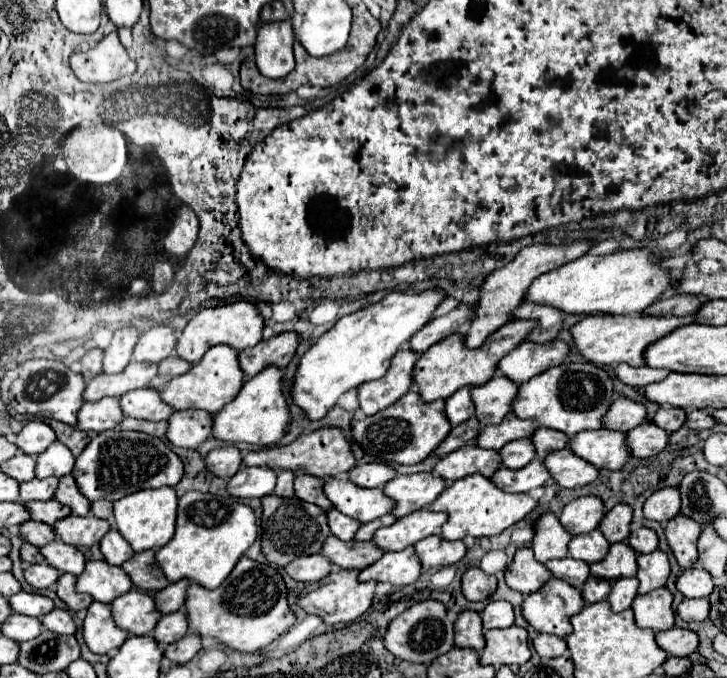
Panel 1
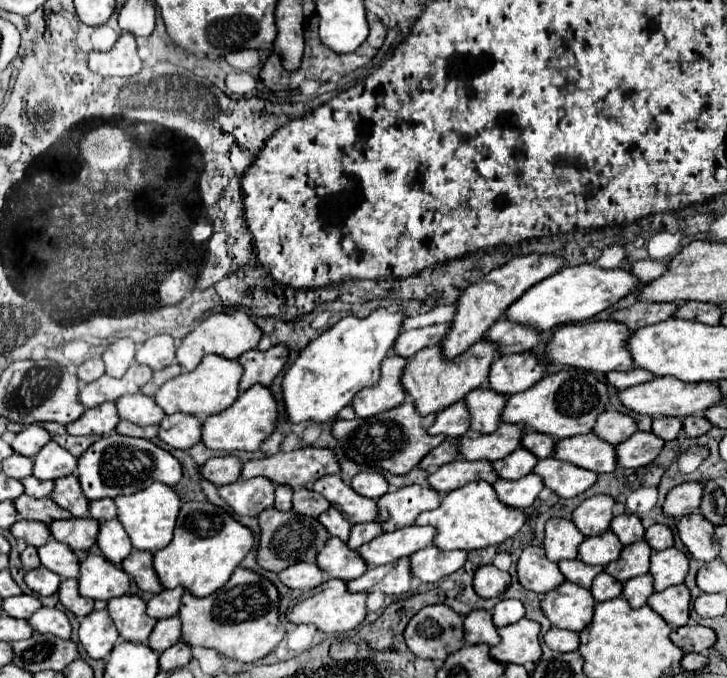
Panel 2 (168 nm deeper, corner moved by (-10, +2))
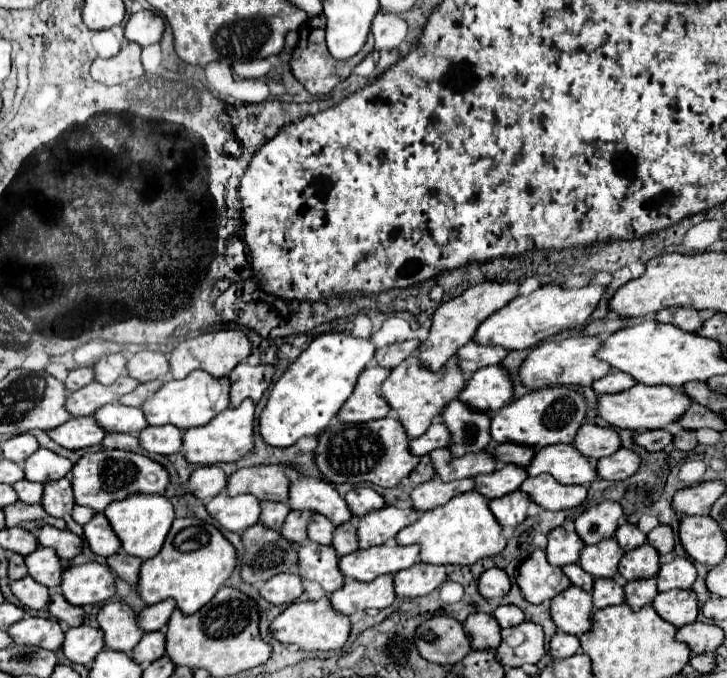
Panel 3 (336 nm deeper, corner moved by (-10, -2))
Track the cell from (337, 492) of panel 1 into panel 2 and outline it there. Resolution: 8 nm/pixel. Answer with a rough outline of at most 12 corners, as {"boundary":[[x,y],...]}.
{"boundary":[[339,475],[313,483],[351,523],[375,521],[377,501]]}

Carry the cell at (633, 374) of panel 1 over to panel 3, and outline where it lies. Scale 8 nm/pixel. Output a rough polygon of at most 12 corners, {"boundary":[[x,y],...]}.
{"boundary":[[611,371],[591,387],[597,395],[619,393],[635,381],[625,373]]}

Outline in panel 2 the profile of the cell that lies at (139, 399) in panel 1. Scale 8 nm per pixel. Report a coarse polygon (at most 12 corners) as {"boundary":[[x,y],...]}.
{"boundary":[[143,393],[115,401],[121,419],[161,423],[163,409]]}

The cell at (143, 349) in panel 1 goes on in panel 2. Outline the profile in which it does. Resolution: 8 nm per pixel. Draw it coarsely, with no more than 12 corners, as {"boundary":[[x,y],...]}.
{"boundary":[[149,337],[137,349],[137,363],[153,371],[175,361],[175,339]]}

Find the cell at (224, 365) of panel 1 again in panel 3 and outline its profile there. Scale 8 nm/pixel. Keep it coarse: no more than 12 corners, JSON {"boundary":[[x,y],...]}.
{"boundary":[[229,379],[167,381],[141,411],[181,431],[229,407]]}

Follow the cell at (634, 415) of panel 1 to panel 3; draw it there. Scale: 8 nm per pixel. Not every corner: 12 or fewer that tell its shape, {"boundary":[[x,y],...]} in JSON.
{"boundary":[[583,423],[571,445],[587,459],[615,453],[611,427]]}

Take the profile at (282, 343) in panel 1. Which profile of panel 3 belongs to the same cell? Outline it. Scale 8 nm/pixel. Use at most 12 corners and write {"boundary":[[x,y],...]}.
{"boundary":[[239,363],[231,375],[231,405],[255,403],[271,385],[273,365]]}

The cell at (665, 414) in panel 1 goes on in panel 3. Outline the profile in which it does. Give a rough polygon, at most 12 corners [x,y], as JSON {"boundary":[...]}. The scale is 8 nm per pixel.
{"boundary":[[665,429],[643,431],[633,437],[645,451],[663,451],[671,443]]}

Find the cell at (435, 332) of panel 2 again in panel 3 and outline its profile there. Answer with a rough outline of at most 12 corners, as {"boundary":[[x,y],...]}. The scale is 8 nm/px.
{"boundary":[[417,339],[375,351],[375,363],[393,369],[415,353]]}

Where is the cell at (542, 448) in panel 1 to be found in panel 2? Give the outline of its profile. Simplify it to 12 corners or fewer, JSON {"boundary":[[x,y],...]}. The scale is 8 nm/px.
{"boundary":[[545,433],[523,435],[521,445],[539,459],[555,453],[555,439]]}

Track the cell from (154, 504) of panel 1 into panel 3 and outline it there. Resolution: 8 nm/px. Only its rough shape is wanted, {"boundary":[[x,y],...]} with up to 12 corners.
{"boundary":[[129,495],[103,513],[123,551],[159,553],[175,519],[163,495]]}

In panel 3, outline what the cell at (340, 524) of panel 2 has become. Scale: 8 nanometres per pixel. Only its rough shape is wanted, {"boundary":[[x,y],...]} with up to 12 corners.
{"boundary":[[313,515],[307,537],[319,545],[329,545],[335,525],[327,517]]}

